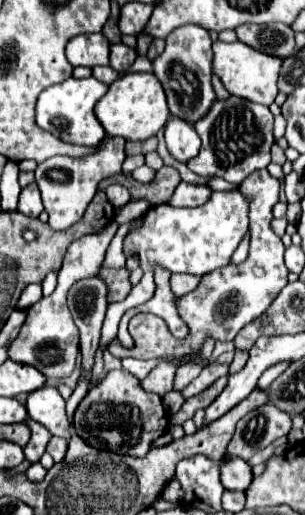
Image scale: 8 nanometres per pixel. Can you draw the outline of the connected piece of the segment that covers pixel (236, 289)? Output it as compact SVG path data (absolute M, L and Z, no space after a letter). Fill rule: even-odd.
M254 170L238 188L248 198L248 216L250 216L250 254L242 264L228 266L224 270L214 270L212 274L206 274L200 280L200 290L214 290L214 294L192 290L184 296L176 298L176 308L184 324L190 328L190 334L184 340L168 338L162 342L162 350L150 352L150 350L128 350L124 348L118 338L114 338L108 344L108 352L116 358L138 358L138 360L166 360L174 358L176 366L180 366L188 354L198 354L204 340L212 338L216 342L230 342L234 336L254 318L262 316L268 306L274 302L274 298L280 294L282 286L288 282L288 268L284 266L284 244L270 228L272 220L272 206L278 202L280 182L268 174L268 170Z

